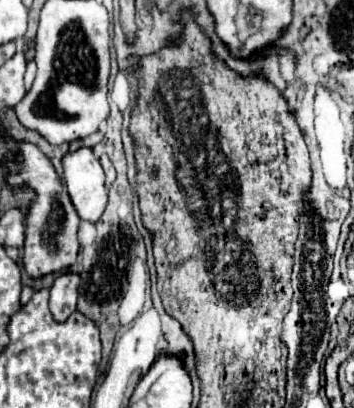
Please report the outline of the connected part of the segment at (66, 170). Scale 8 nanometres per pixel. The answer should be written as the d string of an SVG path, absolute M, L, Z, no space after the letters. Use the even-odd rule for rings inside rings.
M79 148L75 152L67 152L61 164L63 184L71 196L77 214L87 222L99 220L107 206L107 190L103 168L93 150Z

